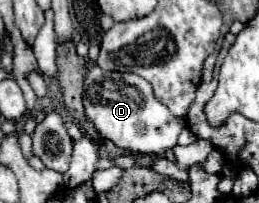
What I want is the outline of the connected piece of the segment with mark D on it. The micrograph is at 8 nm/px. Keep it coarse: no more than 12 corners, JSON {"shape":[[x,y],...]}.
{"shape":[[135,73],[85,75],[83,105],[103,139],[133,153],[177,145],[185,119]]}

